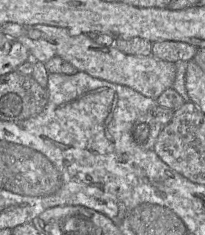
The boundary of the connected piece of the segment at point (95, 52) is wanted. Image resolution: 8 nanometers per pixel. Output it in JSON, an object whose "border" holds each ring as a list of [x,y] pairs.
{"border":[[[49,25],[25,27],[23,34],[17,38],[30,52],[30,58],[36,62],[46,63],[53,57],[60,57],[73,65],[78,71],[111,83],[124,85],[138,93],[156,100],[166,89],[172,88],[176,65],[150,56],[127,55],[112,46],[100,45],[91,40],[87,34],[72,34],[67,29]]]}

